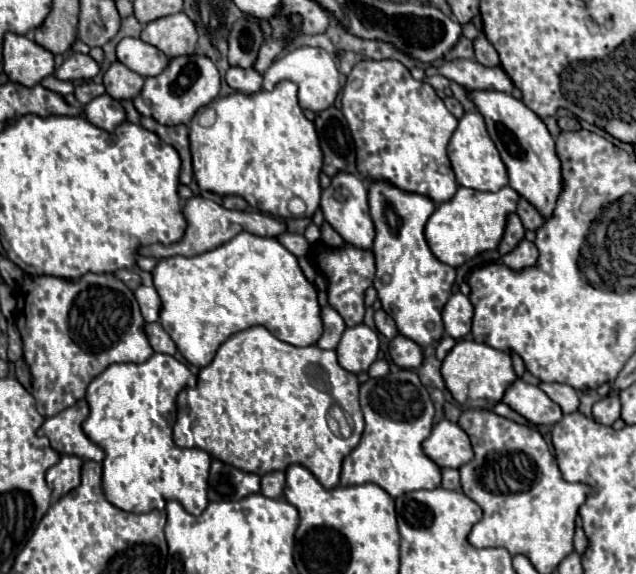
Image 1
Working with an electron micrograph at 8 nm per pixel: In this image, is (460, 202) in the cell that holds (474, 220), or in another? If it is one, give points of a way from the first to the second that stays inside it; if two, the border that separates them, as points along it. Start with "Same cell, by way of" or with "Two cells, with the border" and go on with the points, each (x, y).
Same cell, by way of (472, 221)

